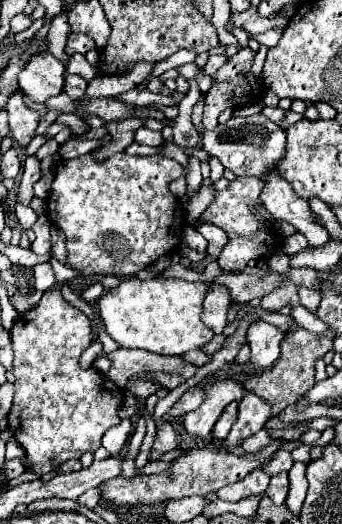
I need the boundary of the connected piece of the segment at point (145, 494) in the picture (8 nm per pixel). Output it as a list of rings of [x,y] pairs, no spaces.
[[[268,446],[256,454],[244,454],[236,456],[232,452],[222,452],[222,450],[208,450],[208,448],[192,448],[186,454],[178,456],[176,460],[170,462],[168,470],[156,472],[156,474],[136,474],[132,480],[126,478],[112,478],[110,482],[104,482],[102,486],[102,500],[114,502],[114,504],[164,504],[172,500],[182,500],[188,496],[206,496],[210,492],[218,492],[218,488],[228,486],[244,478],[248,472],[254,468],[260,468],[264,460],[268,460],[276,448]]]

